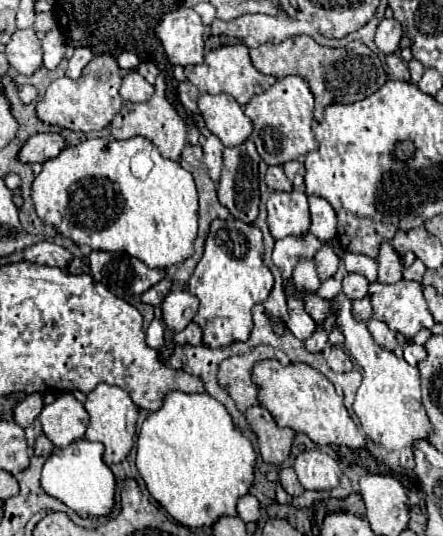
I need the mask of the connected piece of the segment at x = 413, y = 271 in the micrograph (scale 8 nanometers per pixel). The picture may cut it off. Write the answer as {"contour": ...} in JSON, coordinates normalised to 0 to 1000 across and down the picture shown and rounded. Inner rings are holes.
{"contour":[[[939,483],[926,498],[912,498],[912,517],[921,521],[921,524],[953,524],[953,517],[957,517],[957,506],[962,506],[962,498],[957,498],[957,491],[948,487],[948,483]]]}

